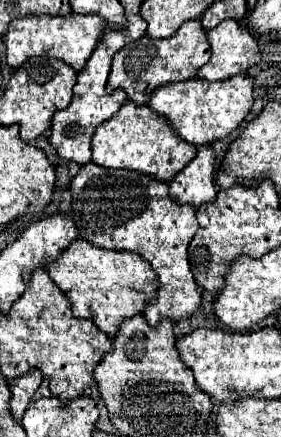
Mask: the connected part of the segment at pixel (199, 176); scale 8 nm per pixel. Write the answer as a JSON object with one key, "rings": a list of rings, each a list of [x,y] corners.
{"rings":[[[199,146],[195,158],[169,182],[169,196],[179,204],[199,206],[213,202],[217,184],[213,180],[215,152],[211,146]]]}

